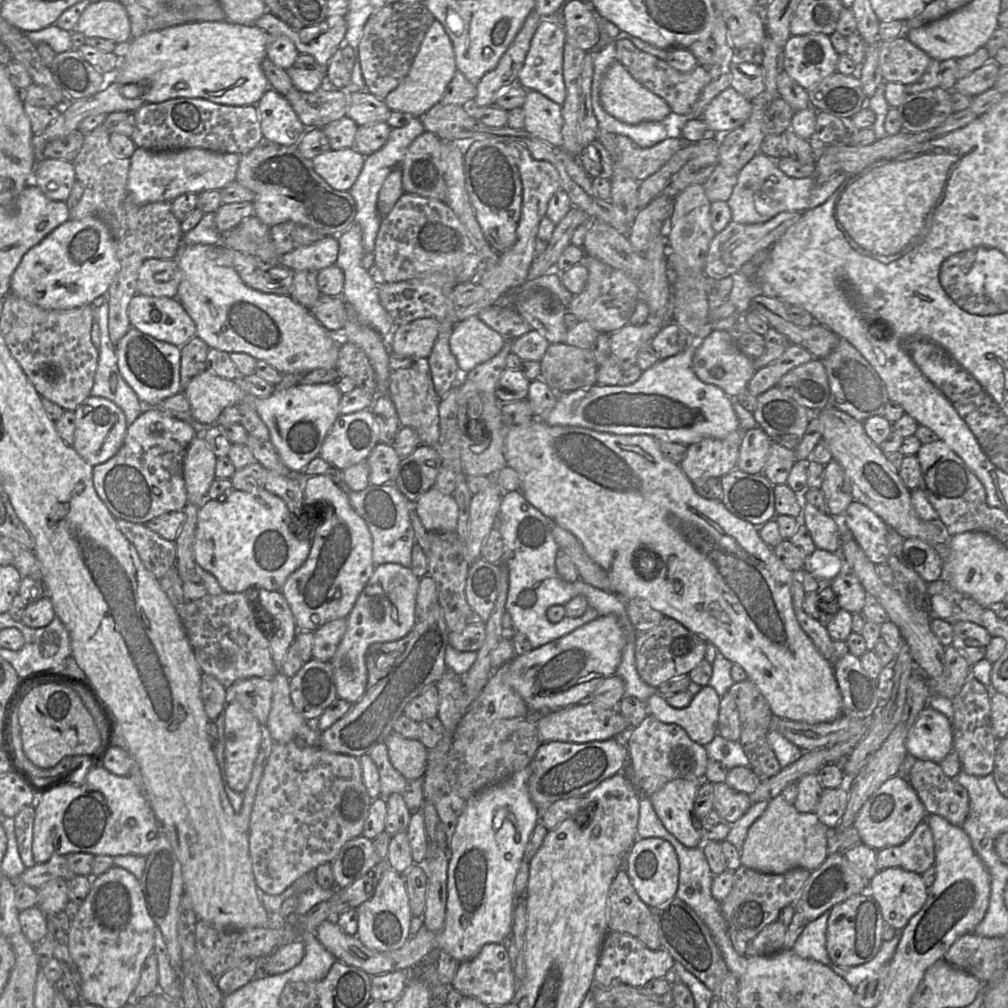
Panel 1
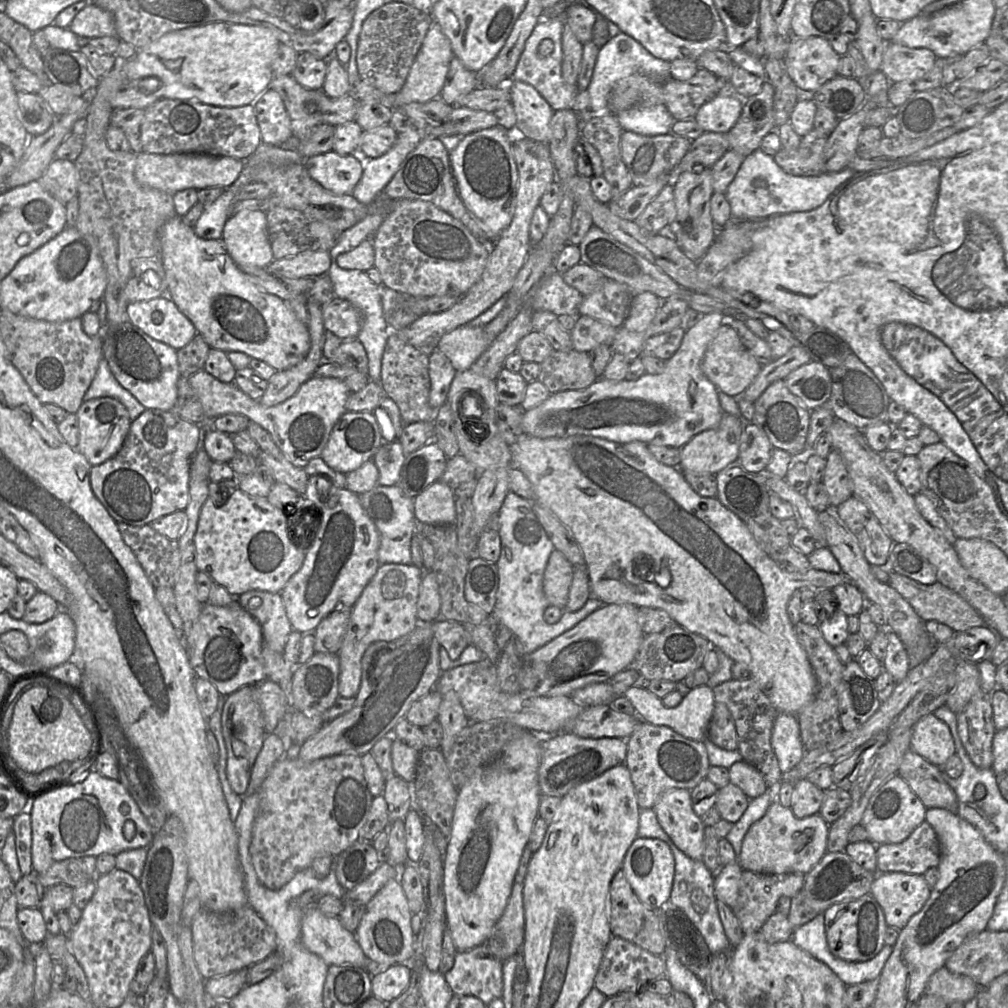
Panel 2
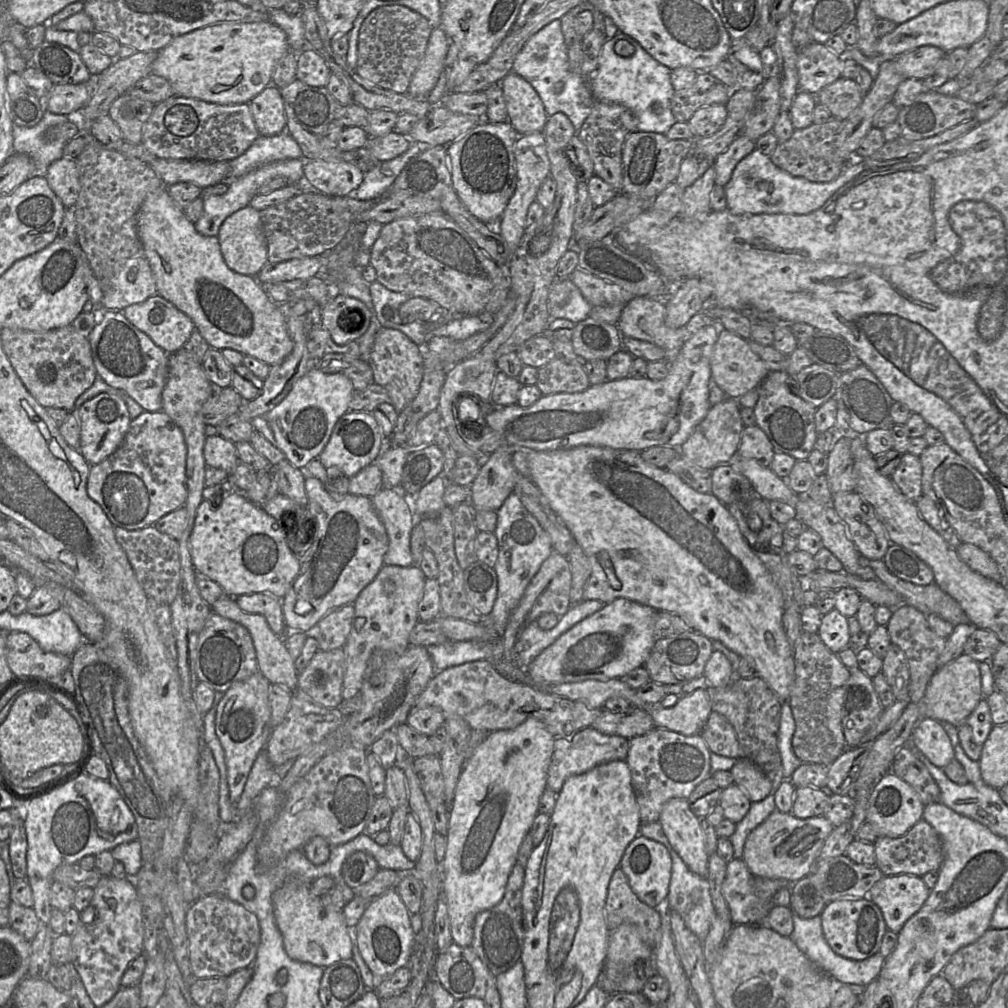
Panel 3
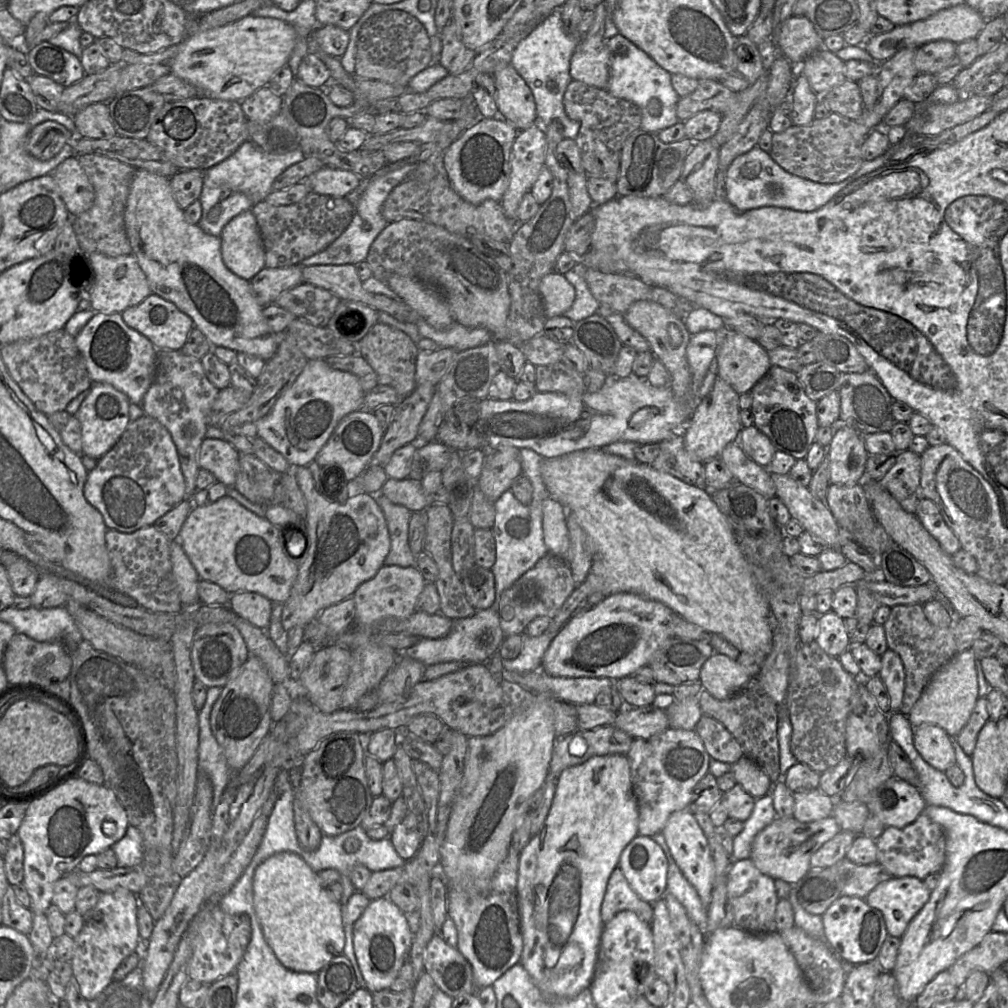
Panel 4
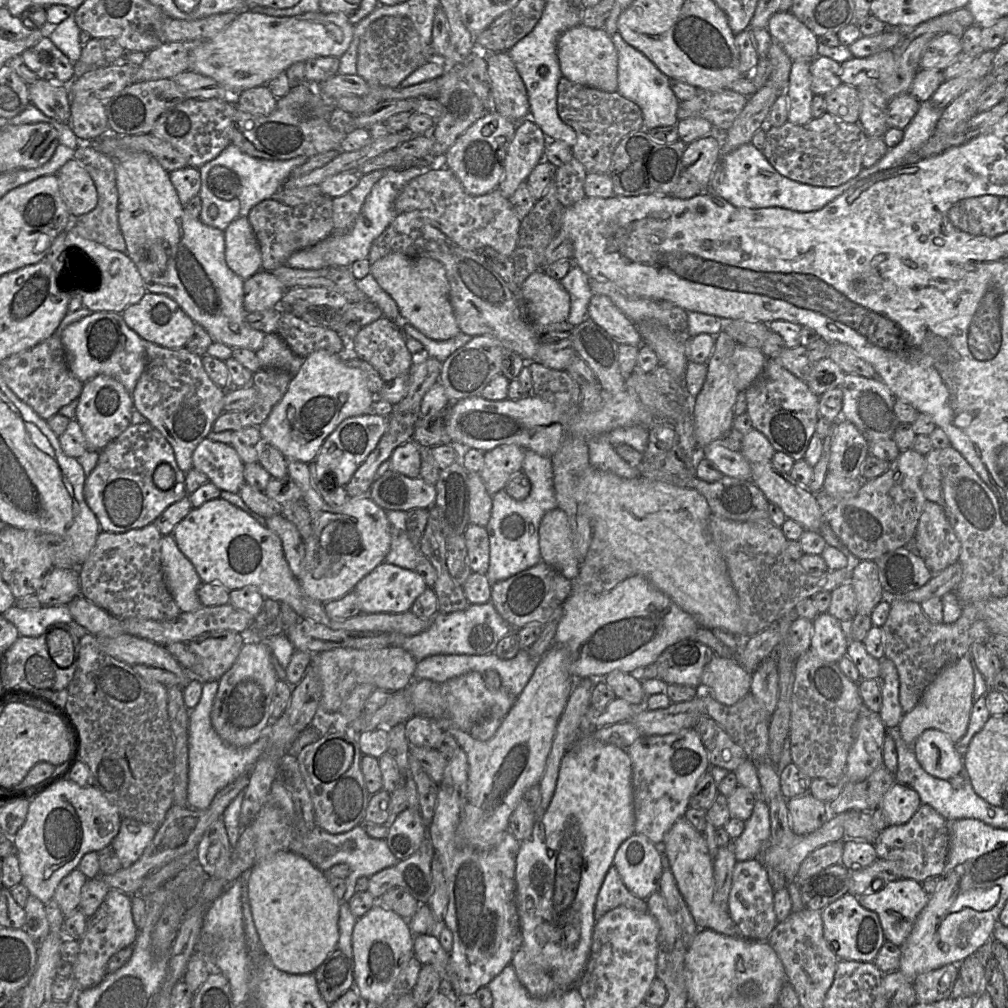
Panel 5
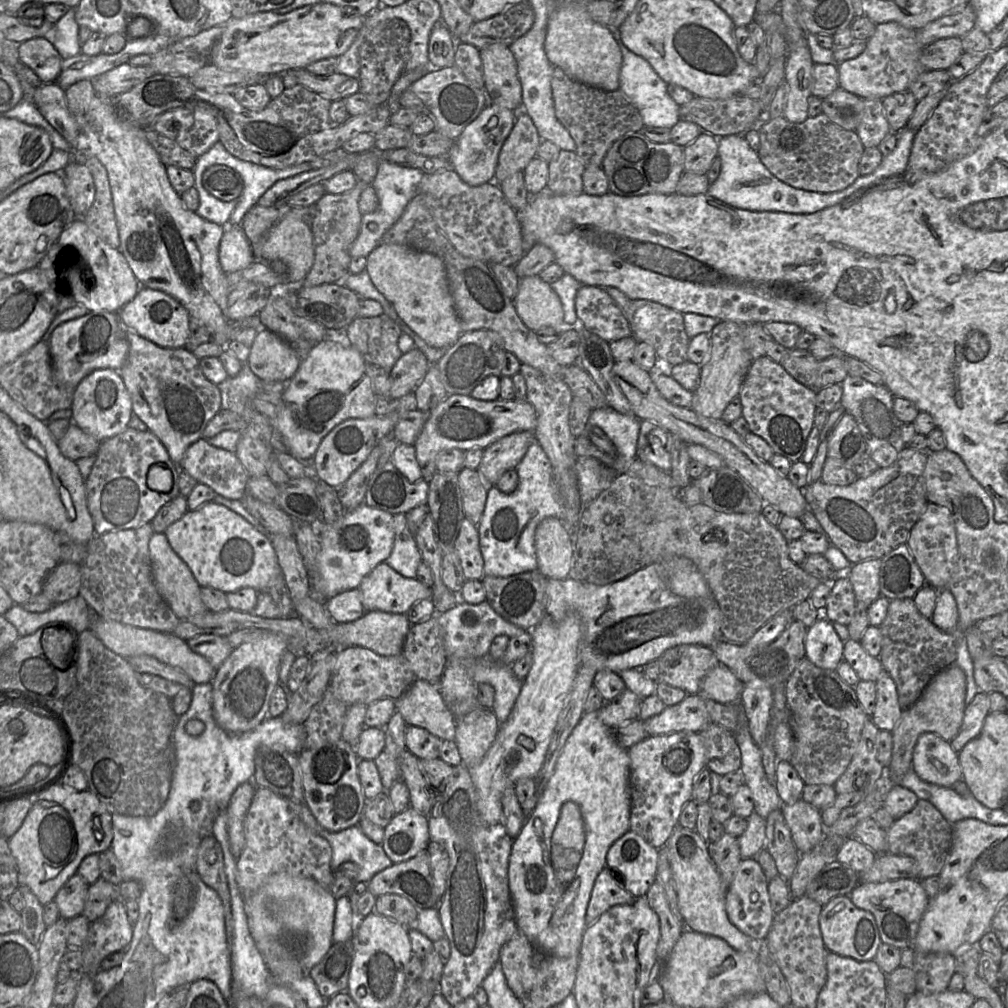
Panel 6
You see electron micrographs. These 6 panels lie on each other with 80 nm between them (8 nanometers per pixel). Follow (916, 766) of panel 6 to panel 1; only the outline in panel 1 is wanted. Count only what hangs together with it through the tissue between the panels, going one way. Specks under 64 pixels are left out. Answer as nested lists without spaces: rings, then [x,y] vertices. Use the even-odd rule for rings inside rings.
[[[927,705],[908,733],[906,749],[916,759],[940,764],[953,751],[951,721]]]

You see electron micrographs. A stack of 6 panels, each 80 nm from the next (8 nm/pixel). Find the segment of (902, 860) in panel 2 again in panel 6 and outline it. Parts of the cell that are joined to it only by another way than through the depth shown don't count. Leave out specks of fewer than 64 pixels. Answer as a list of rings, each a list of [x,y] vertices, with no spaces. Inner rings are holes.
[[[929,801],[917,802],[912,811],[895,820],[887,830],[887,853],[914,858],[919,866],[918,880],[939,876],[953,843],[953,825]]]

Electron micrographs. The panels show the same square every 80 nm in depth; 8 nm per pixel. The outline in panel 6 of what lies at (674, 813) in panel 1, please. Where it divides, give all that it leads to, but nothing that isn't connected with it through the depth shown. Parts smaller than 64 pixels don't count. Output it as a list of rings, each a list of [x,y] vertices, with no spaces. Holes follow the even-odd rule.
[[[679,825],[673,830],[665,846],[685,929],[719,937],[739,952],[755,949],[755,942],[732,924],[728,918],[725,907],[728,888],[723,883],[709,855],[707,843],[697,831]]]

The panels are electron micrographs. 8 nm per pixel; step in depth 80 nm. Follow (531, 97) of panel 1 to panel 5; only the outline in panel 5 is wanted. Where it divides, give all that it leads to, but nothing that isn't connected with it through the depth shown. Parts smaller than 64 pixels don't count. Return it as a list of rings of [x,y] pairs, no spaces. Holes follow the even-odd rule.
[[[509,51],[486,55],[488,75],[492,85],[492,108],[504,117],[519,123],[530,117],[530,106],[525,84],[519,75]]]

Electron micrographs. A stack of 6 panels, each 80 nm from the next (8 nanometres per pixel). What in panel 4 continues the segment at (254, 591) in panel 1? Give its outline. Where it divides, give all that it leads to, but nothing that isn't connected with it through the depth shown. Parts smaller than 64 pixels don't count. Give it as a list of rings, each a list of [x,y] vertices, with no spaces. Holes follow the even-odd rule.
[[[240,591],[230,594],[228,605],[234,613],[251,624],[267,629],[270,623],[272,601],[260,593]]]

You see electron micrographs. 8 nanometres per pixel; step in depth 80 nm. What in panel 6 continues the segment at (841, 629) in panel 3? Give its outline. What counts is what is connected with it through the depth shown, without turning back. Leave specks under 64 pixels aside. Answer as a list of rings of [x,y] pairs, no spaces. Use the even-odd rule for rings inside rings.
[[[821,616],[808,628],[805,657],[819,668],[836,670],[844,660],[844,644],[832,622]]]

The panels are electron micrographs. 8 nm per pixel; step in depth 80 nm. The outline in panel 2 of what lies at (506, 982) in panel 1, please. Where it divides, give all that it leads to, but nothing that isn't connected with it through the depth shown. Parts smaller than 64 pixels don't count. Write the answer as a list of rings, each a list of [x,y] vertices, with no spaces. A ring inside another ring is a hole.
[[[486,943],[467,951],[457,951],[453,967],[446,972],[444,979],[454,995],[475,996],[488,1005],[503,993],[503,962],[496,959]]]

